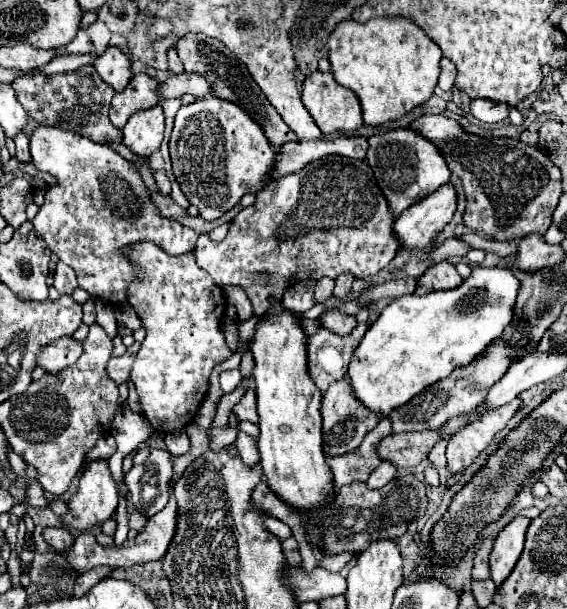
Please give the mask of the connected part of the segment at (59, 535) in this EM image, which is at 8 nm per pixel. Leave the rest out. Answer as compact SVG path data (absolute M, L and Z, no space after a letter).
M46 527L44 531L42 531L42 535L44 535L44 541L50 545L50 547L54 547L56 551L64 551L66 547L70 547L72 545L72 533L68 531L68 529L64 529L64 527Z

